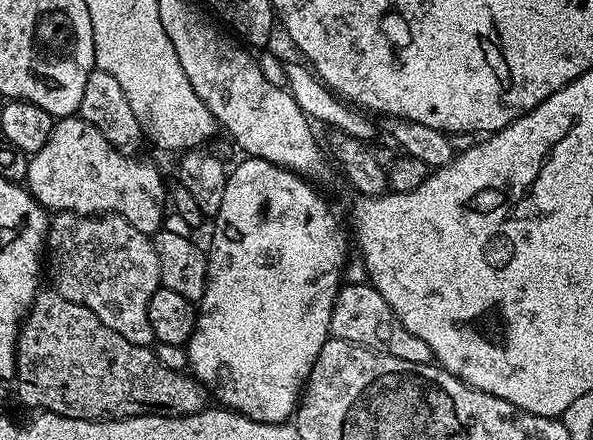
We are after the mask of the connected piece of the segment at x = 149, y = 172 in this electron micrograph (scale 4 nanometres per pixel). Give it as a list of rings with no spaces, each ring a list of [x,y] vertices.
[[[78,115],[62,117],[53,124],[50,139],[46,139],[42,151],[29,156],[26,188],[46,211],[125,217],[130,223],[134,223],[134,227],[138,227],[138,231],[155,235],[165,224],[166,180],[164,181],[158,166],[132,156],[136,155],[117,149],[104,138],[102,131],[96,130]]]

